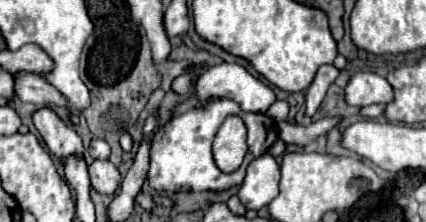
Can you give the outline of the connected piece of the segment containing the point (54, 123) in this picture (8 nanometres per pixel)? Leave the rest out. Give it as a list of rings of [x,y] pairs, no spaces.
[[[50,107],[36,109],[32,113],[32,121],[34,121],[34,127],[38,129],[38,133],[42,135],[42,139],[46,141],[46,147],[58,159],[62,159],[64,155],[70,155],[70,153],[82,155],[84,149],[82,149],[80,137]]]

